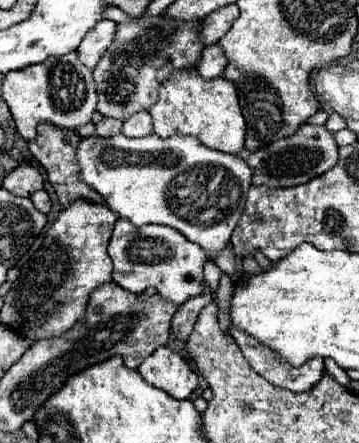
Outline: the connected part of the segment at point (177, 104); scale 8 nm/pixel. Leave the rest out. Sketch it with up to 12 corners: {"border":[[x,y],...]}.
{"border":[[176,71],[150,107],[156,135],[246,149],[236,87]]}

